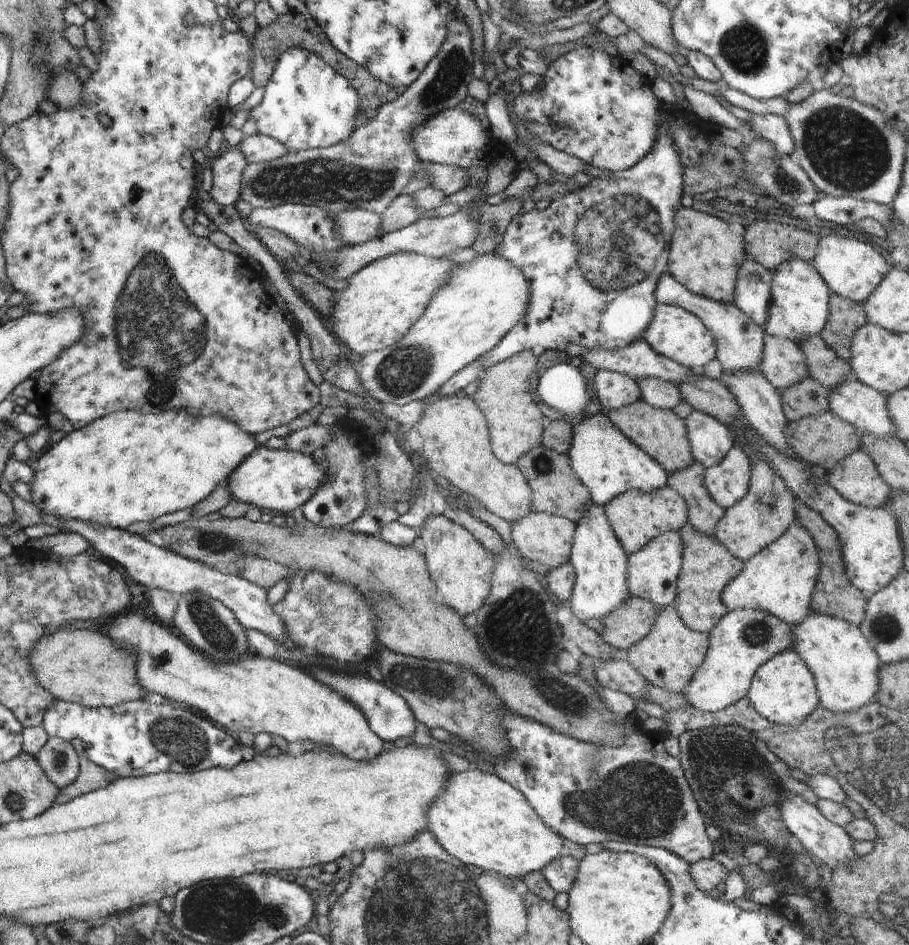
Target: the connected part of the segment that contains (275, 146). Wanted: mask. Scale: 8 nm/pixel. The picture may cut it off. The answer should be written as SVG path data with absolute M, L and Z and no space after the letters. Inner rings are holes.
M260 133L244 136L238 146L248 164L272 162L276 158L282 158L288 151L281 142Z

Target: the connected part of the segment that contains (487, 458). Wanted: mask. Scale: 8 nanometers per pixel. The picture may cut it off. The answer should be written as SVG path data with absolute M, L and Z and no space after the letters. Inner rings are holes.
M463 393L450 394L434 397L425 405L424 414L412 429L422 437L421 452L432 473L445 478L462 492L472 494L488 512L506 522L524 518L531 511L532 490L514 463L504 464L494 456L486 418L473 398Z

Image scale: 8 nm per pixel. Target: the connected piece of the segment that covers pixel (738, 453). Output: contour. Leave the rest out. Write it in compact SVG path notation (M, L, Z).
M735 444L722 462L705 469L705 487L712 500L727 509L748 492L751 481L751 459L745 450Z

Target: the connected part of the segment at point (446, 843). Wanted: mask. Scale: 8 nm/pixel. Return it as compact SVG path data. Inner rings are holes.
M478 768L451 773L444 792L430 804L426 812L426 820L430 834L450 856L454 856L468 866L472 864L485 873L492 872L510 880L543 871L546 864L565 851L563 837L550 826L546 826L546 822L536 814L522 792L499 776L484 773Z

